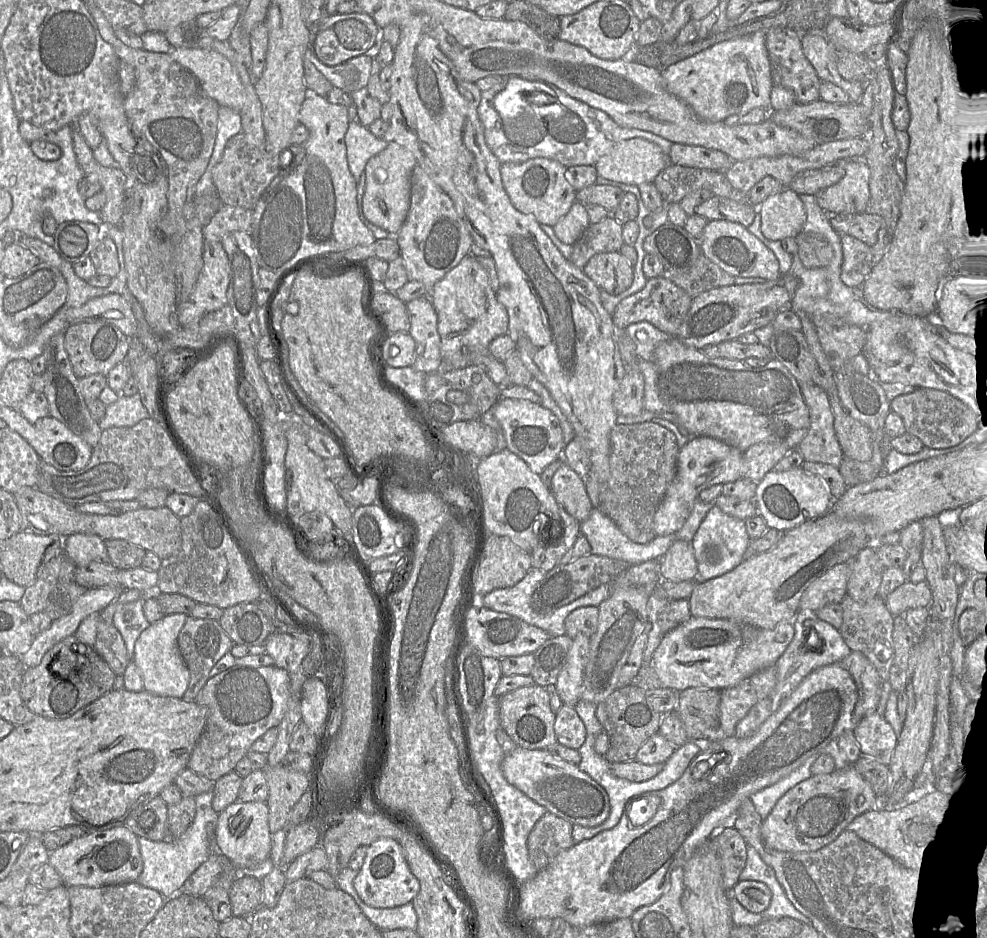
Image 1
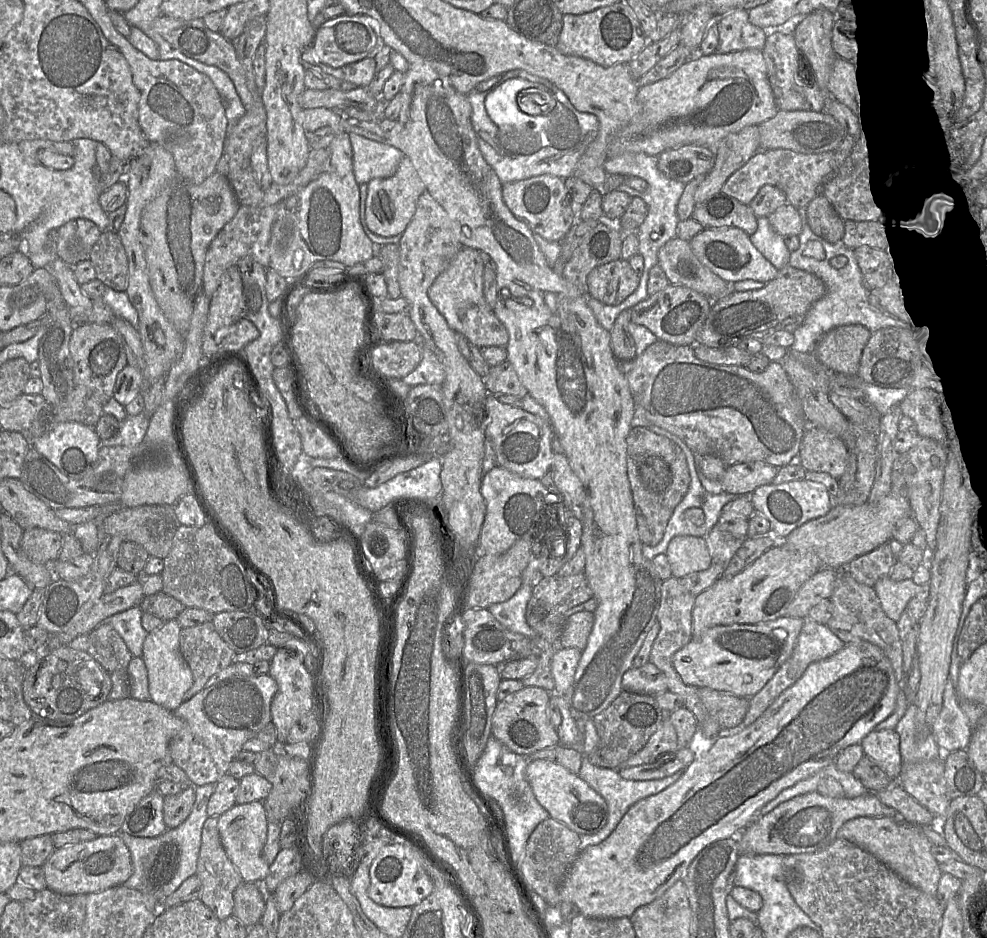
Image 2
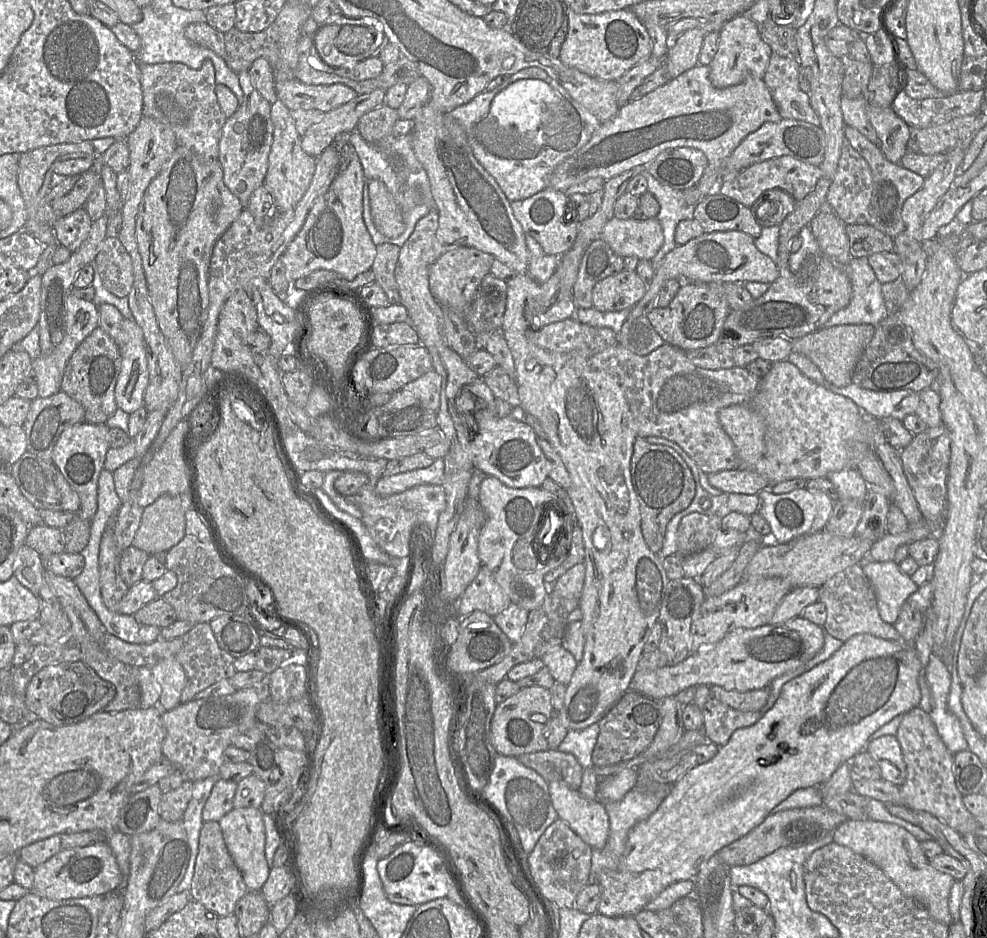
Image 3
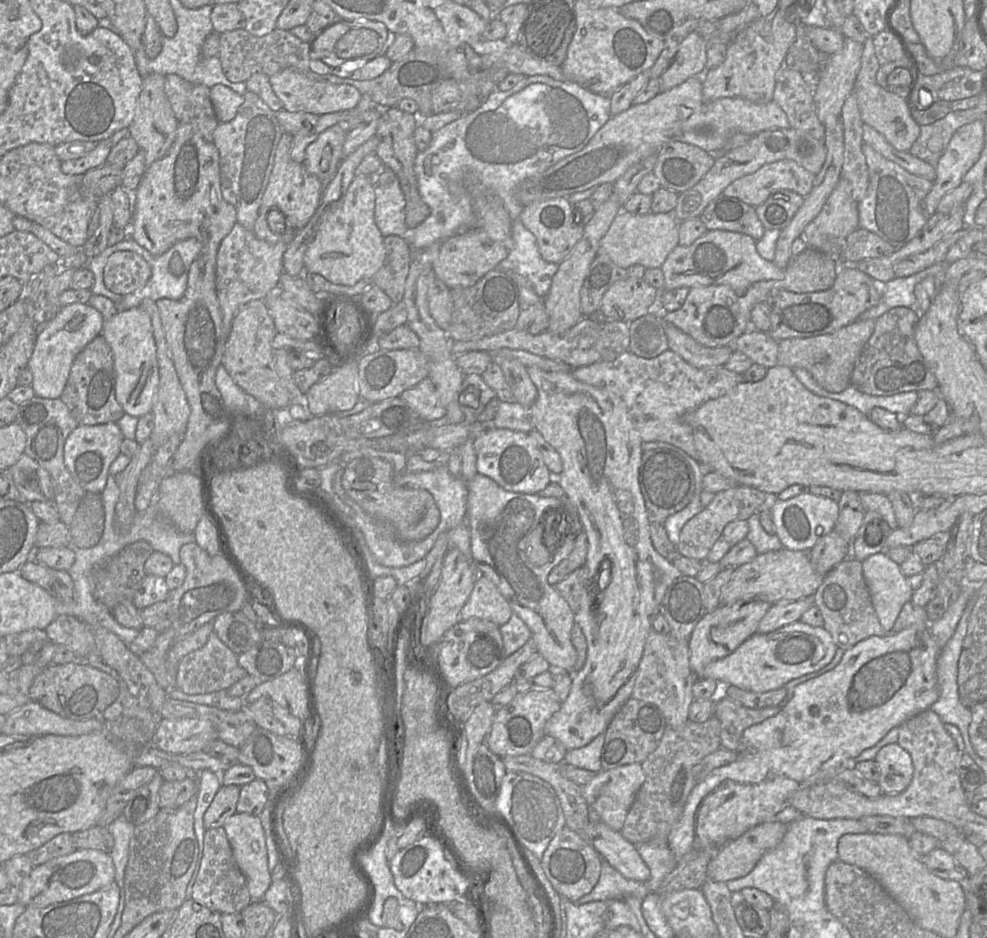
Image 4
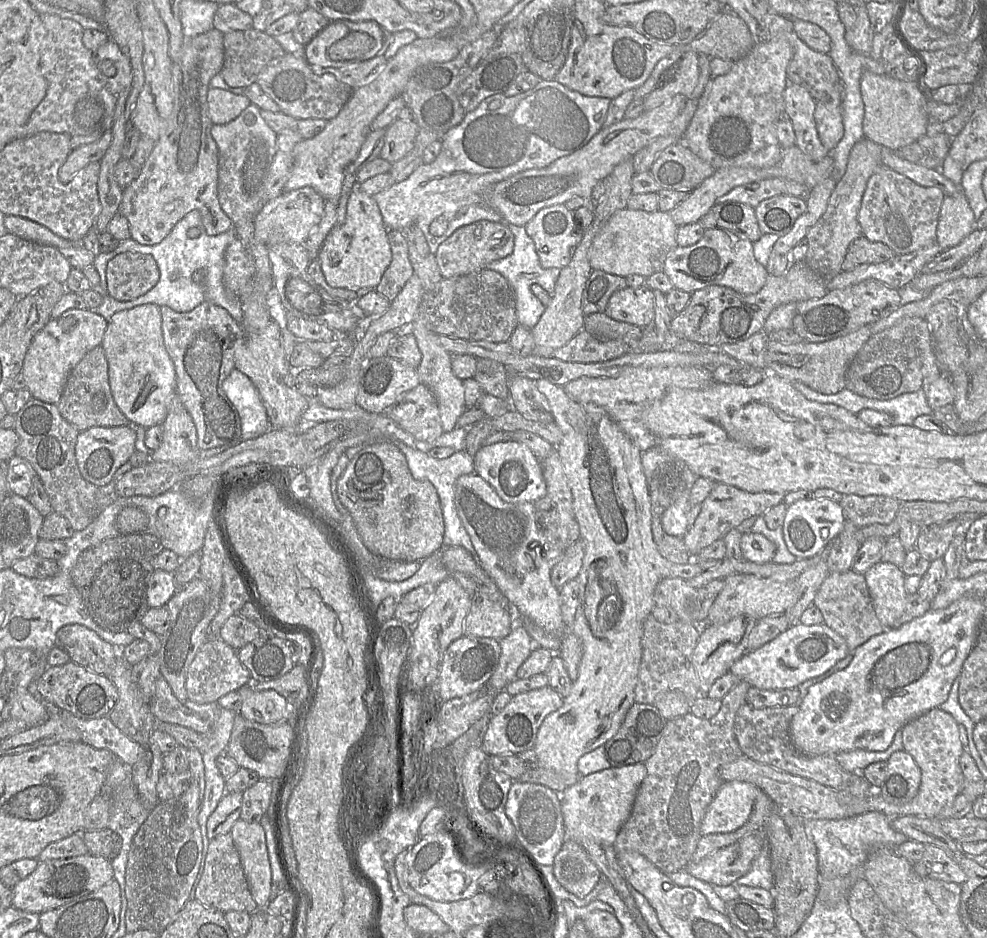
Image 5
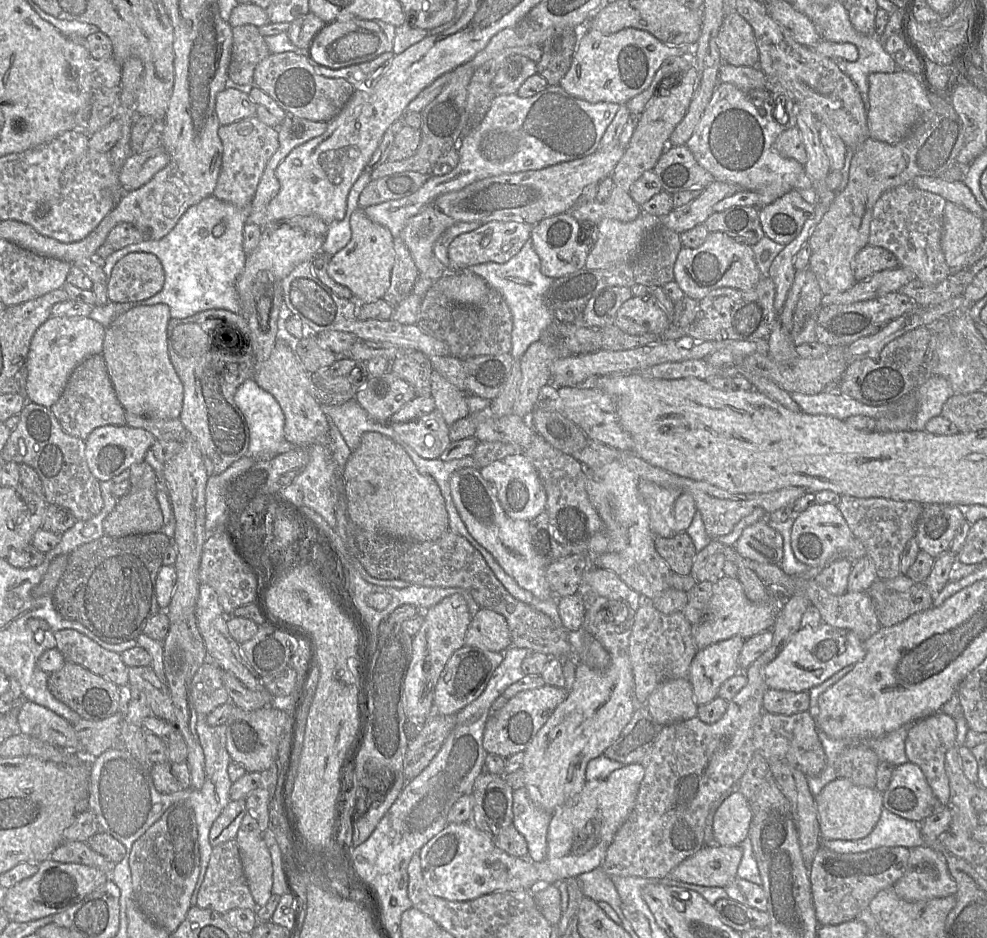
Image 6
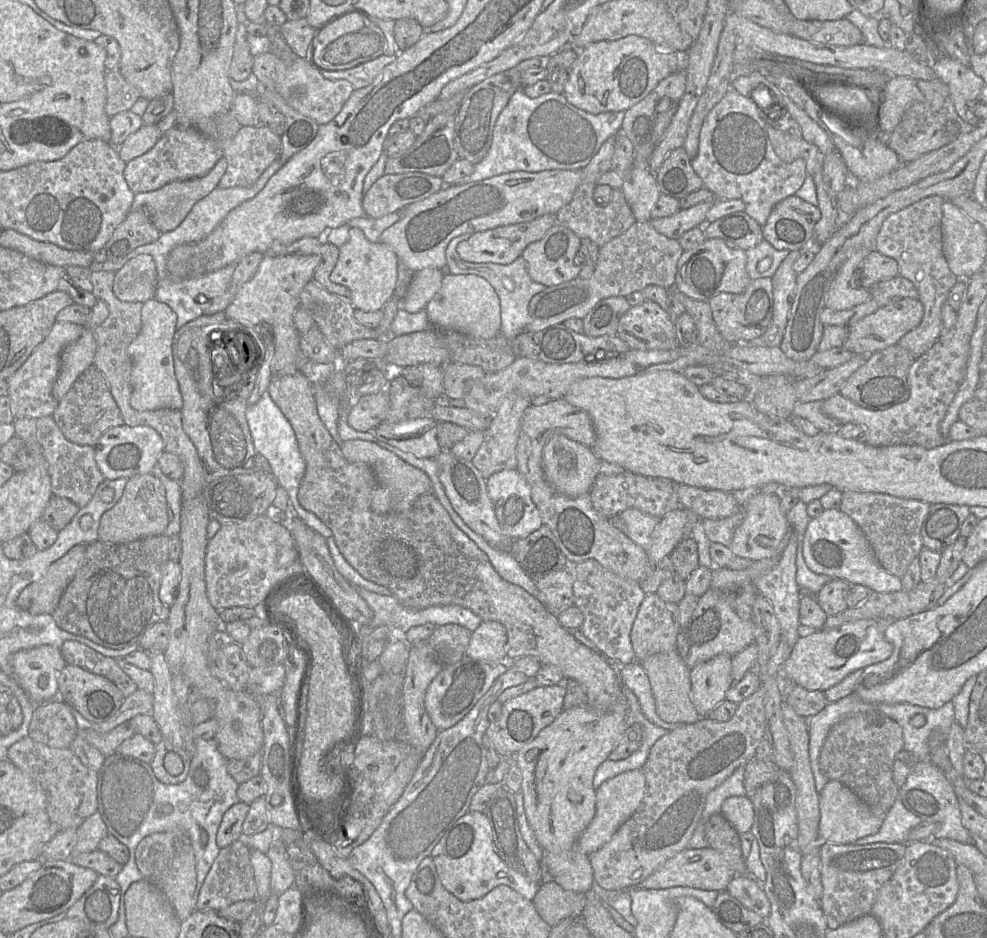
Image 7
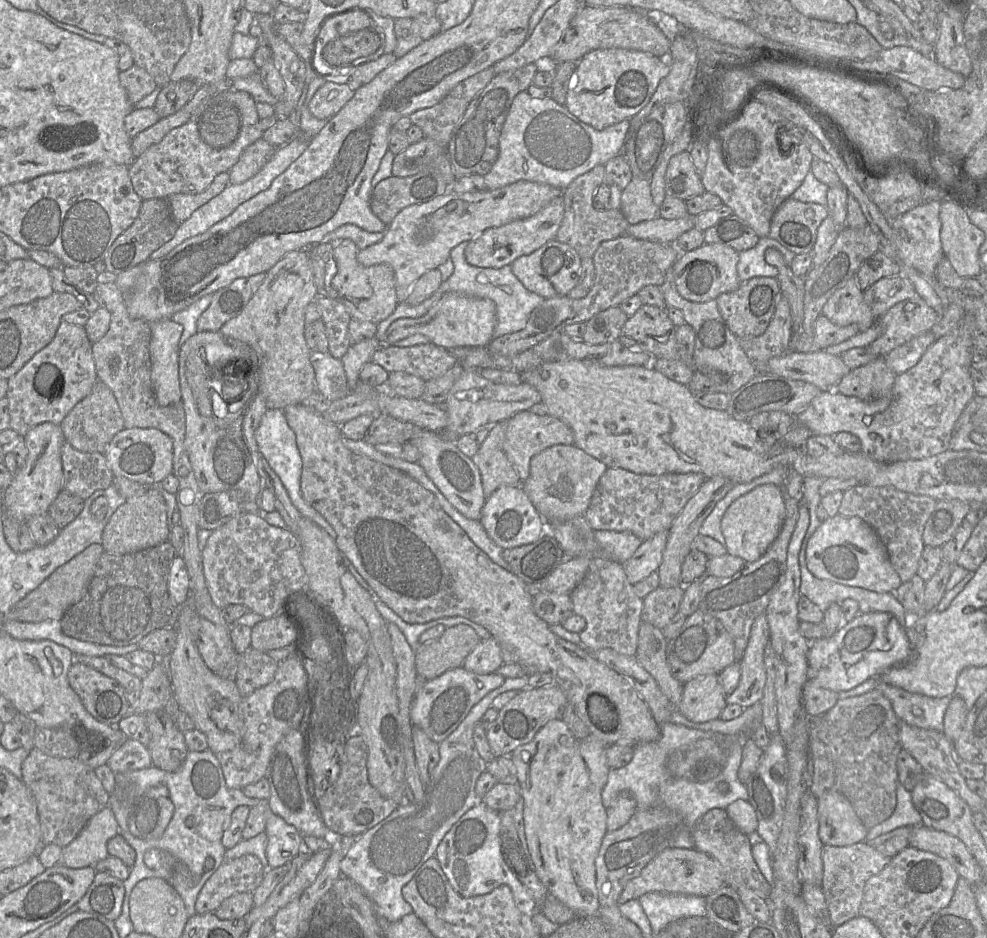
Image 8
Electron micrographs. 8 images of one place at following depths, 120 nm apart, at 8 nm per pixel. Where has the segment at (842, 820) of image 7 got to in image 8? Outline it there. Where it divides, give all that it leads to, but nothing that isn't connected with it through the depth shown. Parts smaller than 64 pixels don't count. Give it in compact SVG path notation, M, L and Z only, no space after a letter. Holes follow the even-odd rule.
M835 790L825 791L818 798L818 820L823 845L853 845L865 841L868 833L850 801Z

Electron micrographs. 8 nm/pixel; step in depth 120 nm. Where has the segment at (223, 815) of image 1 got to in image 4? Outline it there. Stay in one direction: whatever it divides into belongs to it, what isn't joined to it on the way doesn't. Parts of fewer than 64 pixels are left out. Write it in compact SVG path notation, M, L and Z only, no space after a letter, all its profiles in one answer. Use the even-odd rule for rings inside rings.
M235 813L225 821L223 828L234 860L246 877L251 901L263 901L272 881L265 832L259 816Z

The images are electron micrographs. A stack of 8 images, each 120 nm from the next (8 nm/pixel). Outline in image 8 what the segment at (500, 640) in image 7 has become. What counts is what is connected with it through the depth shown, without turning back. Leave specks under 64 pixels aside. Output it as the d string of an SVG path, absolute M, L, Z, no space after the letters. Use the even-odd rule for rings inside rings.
M491 636L480 640L465 659L463 667L475 674L486 675L495 673L503 663L501 648Z

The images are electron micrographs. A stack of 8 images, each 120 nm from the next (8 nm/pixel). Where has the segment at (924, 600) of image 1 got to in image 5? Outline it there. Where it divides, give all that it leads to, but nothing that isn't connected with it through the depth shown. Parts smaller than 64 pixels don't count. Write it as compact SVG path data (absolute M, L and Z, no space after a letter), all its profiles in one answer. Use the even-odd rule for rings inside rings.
M880 561L870 567L864 576L878 619L885 629L893 629L909 595L905 589L904 573L898 566Z

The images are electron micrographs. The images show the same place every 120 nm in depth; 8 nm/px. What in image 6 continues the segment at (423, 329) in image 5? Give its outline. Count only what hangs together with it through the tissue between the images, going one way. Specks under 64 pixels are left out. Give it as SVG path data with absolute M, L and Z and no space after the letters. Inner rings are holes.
M435 370L431 373L431 395L448 426L470 414L464 392Z

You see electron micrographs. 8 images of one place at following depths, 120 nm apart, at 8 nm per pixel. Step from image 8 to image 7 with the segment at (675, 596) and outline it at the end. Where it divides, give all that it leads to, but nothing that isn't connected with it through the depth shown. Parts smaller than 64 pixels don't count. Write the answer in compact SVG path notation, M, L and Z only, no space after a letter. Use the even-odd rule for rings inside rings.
M657 593L646 594L630 634L635 660L642 663L654 654L677 651L681 629L679 604L666 602Z

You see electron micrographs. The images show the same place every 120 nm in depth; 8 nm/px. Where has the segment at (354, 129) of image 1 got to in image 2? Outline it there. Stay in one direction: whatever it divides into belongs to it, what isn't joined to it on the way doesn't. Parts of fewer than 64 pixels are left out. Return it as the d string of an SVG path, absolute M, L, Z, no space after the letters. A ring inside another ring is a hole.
M349 133L353 149L353 171L359 185L374 178L393 176L404 154L398 148Z

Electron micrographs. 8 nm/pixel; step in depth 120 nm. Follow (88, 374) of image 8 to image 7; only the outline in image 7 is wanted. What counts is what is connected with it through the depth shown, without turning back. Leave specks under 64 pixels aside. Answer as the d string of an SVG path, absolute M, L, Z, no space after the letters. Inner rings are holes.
M56 321L46 338L36 346L22 366L9 377L8 395L15 419L23 417L41 418L52 416L58 402L52 395L53 384L61 365L61 353L69 344L77 341L85 326Z

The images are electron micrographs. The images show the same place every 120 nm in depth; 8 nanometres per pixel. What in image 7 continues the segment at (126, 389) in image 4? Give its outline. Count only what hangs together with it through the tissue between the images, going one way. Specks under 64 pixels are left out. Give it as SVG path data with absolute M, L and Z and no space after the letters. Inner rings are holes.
M150 299L143 303L141 319L141 331L128 348L132 360L131 406L137 411L163 408L181 410L183 399L176 379L172 355L172 341L177 330L177 315L167 304Z

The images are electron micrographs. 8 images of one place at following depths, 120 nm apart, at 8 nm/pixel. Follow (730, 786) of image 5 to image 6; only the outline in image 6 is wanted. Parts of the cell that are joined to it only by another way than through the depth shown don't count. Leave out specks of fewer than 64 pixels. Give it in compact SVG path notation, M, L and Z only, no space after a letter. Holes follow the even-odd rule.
M738 790L731 793L716 810L713 835L717 845L741 846L748 837L752 820L749 801Z

